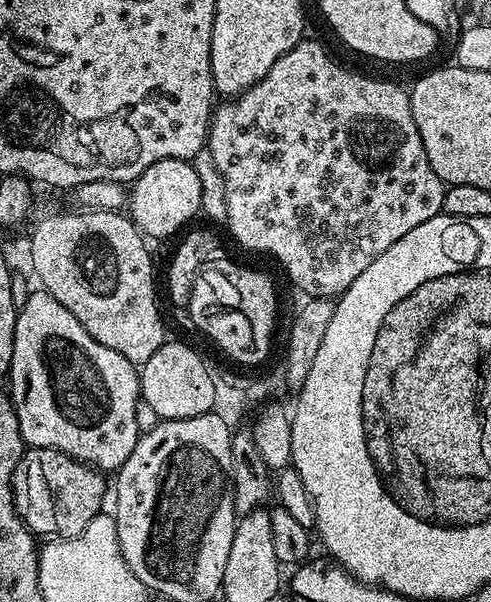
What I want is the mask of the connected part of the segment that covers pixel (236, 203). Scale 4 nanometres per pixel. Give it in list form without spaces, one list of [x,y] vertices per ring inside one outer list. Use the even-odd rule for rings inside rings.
[[[310,37],[302,38],[300,43],[295,44],[287,53],[283,53],[283,57],[279,57],[279,61],[275,61],[275,65],[271,65],[271,69],[261,80],[255,85],[251,85],[247,90],[241,92],[236,97],[226,98],[224,101],[218,102],[213,108],[213,118],[209,120],[209,137],[207,140],[207,149],[211,153],[211,157],[215,161],[215,169],[219,169],[219,177],[223,177],[223,189],[227,193],[227,217],[224,226],[229,227],[229,231],[233,234],[233,239],[241,247],[246,247],[249,251],[262,251],[265,255],[274,255],[279,262],[285,266],[285,271],[289,274],[289,279],[301,291],[306,291],[306,296],[326,296],[340,297],[343,292],[351,285],[351,281],[355,281],[355,277],[359,277],[359,273],[363,273],[363,269],[367,269],[367,265],[371,265],[371,261],[375,261],[375,257],[379,257],[379,253],[387,253],[387,249],[391,249],[391,245],[395,245],[395,241],[399,241],[399,237],[407,237],[407,233],[411,233],[411,229],[416,229],[418,225],[423,225],[423,221],[431,221],[431,217],[442,214],[441,206],[443,205],[443,197],[447,184],[435,173],[435,169],[431,169],[431,161],[427,161],[427,149],[423,149],[423,141],[419,137],[419,129],[415,129],[415,117],[411,117],[411,101],[409,100],[409,91],[404,86],[390,81],[388,78],[372,79],[369,75],[360,75],[357,71],[348,71],[341,63],[336,63],[331,56],[325,52],[325,47],[321,43],[316,43]]]

